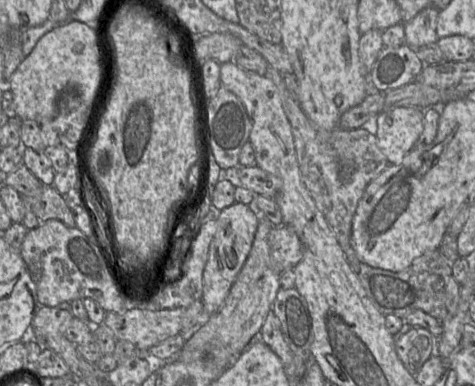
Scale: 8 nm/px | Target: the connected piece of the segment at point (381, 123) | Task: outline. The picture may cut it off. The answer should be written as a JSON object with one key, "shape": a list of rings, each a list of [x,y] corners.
{"shape":[[[411,106],[384,109],[376,117],[377,145],[390,164],[401,164],[424,130],[424,110]]]}

